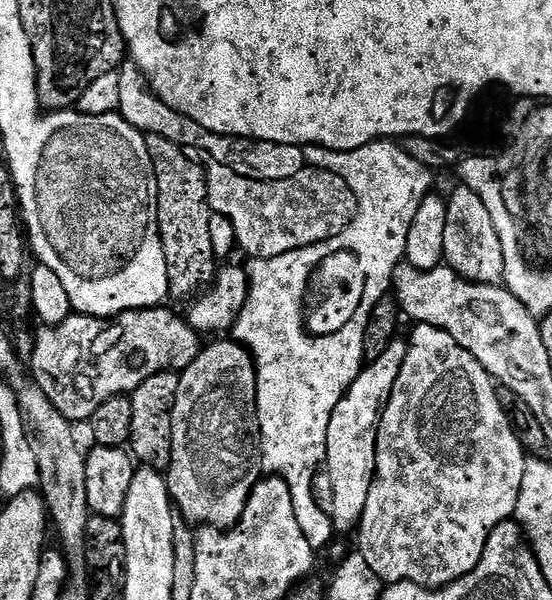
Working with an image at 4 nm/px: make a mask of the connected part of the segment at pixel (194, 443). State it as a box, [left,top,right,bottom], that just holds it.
[167,340,262,530]

